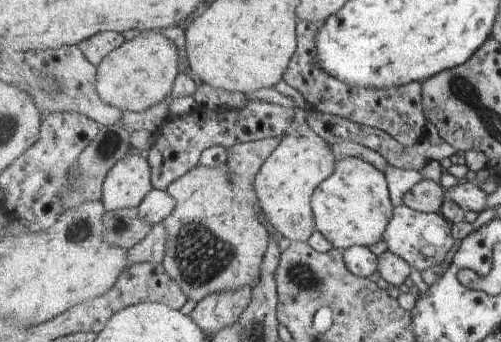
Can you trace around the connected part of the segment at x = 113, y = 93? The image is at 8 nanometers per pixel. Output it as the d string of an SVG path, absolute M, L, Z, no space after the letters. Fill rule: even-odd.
M145 30L107 54L97 69L95 89L103 103L119 111L145 111L173 92L180 75L179 48L161 30Z

